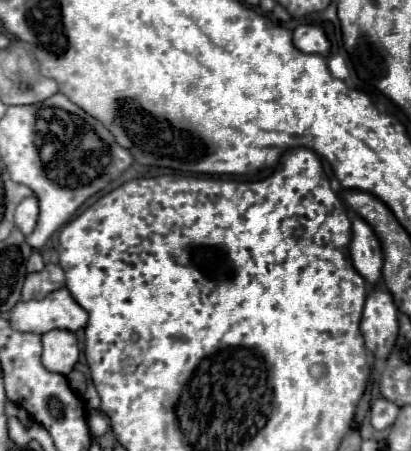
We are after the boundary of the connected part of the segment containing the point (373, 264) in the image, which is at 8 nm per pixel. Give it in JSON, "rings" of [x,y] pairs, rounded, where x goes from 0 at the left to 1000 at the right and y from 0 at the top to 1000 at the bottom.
{"rings":[[[864,481],[859,486],[859,534],[854,534],[854,579],[869,605],[912,636],[927,623],[927,592],[932,592],[932,557],[927,539],[903,512],[903,503]]]}

